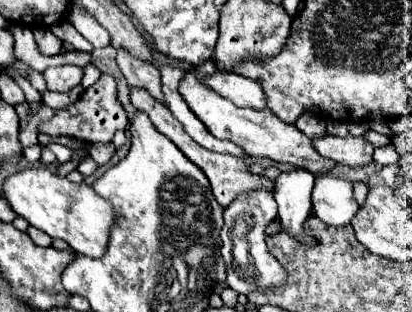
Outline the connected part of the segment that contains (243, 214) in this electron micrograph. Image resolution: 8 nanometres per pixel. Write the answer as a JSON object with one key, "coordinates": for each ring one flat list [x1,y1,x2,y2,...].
{"coordinates":[[253,191,241,195,225,209,225,225,221,229,221,255,227,265,227,285,241,295,251,291,275,289,287,283,287,269,267,251,267,233,265,227,277,219,277,203,269,191]]}

